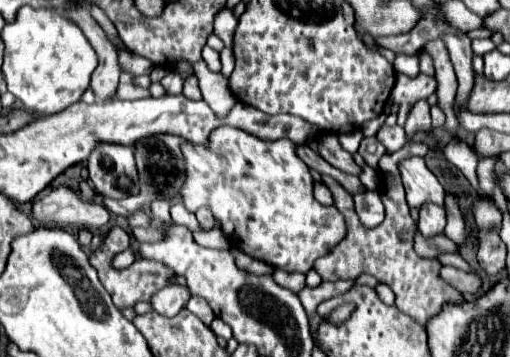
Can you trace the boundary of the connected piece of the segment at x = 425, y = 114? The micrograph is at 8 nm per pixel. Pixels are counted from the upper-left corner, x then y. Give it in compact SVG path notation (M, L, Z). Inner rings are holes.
M419 99L419 103L415 103L407 115L407 123L405 123L405 131L409 137L413 137L415 131L429 131L431 129L431 115L429 115L429 103L427 99Z

